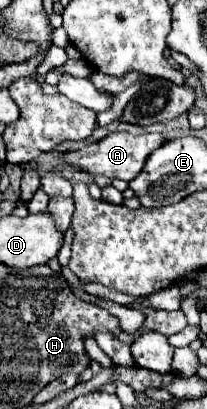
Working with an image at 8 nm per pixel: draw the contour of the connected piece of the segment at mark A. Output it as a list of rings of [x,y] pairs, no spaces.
[[[115,132],[115,134],[107,134],[103,140],[99,140],[97,144],[89,144],[71,152],[65,152],[65,156],[61,158],[61,162],[65,166],[73,166],[75,170],[83,170],[91,176],[107,176],[107,178],[119,178],[129,182],[131,178],[135,178],[147,156],[157,150],[161,144],[165,142],[163,134],[141,134],[141,136],[131,136],[127,132]]]

